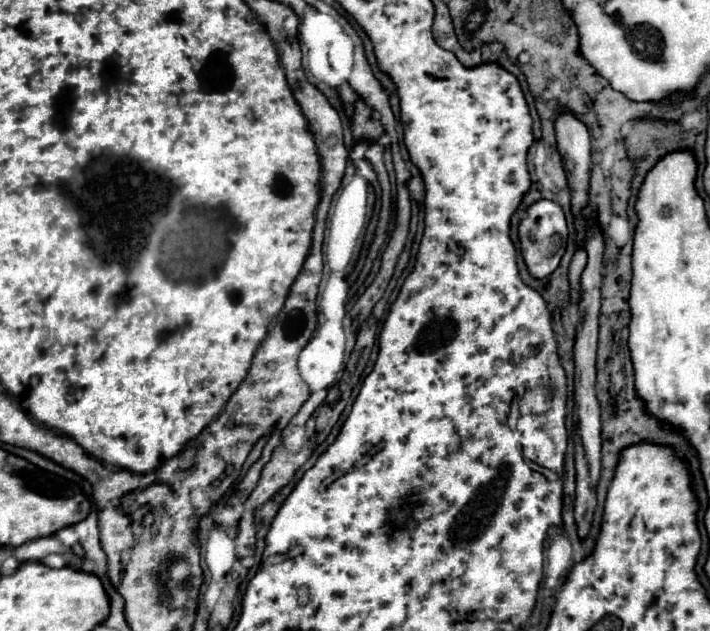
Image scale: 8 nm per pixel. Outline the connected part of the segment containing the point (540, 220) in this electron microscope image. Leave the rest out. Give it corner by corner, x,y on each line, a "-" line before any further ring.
539,200
527,210
525,220
519,224
519,240
521,240
521,252
525,258
525,264
533,278
547,278
559,268
561,258
565,254
567,238
569,238
569,228
559,204
551,200

